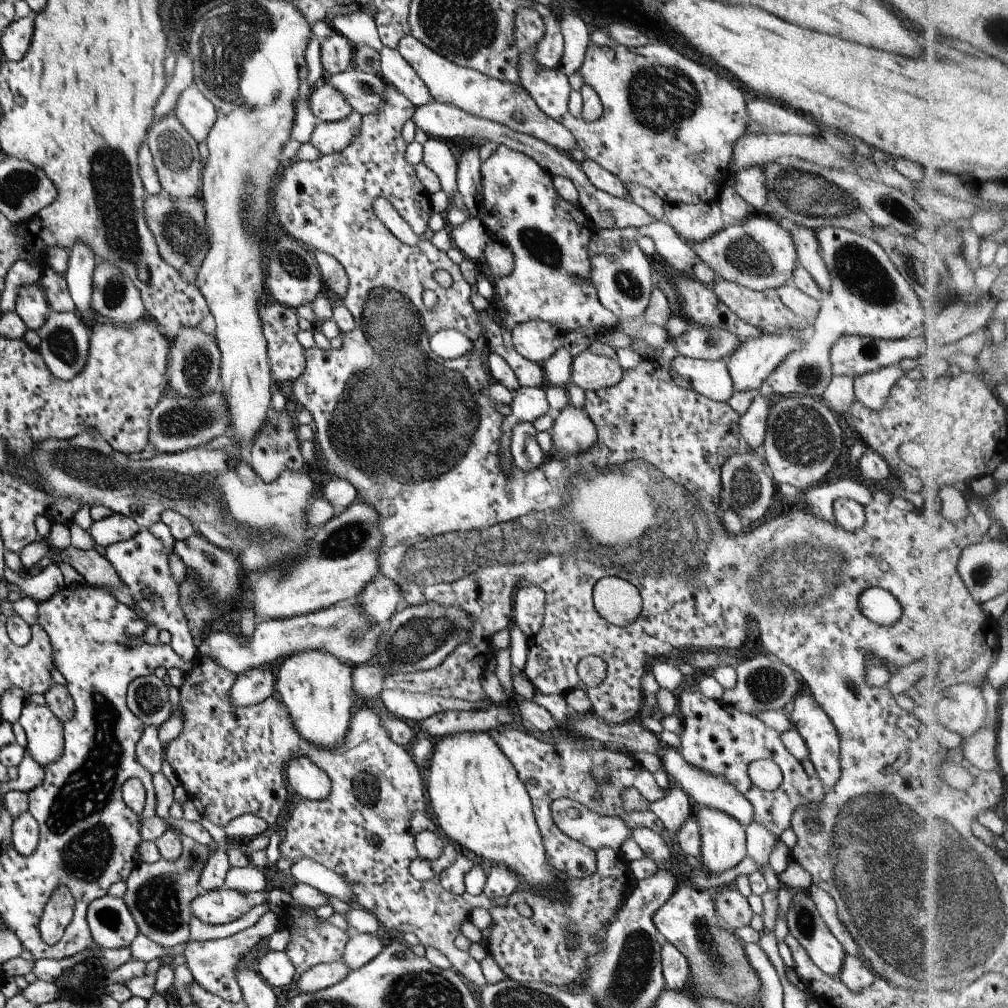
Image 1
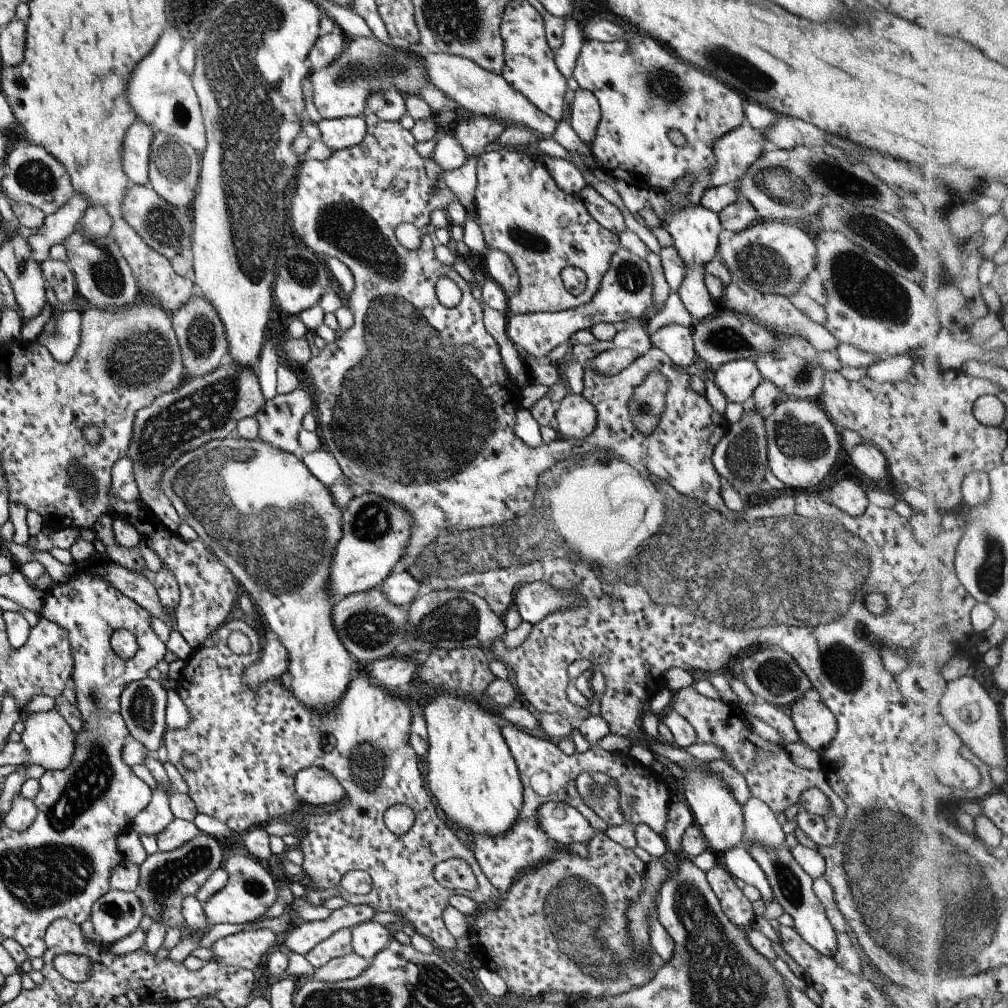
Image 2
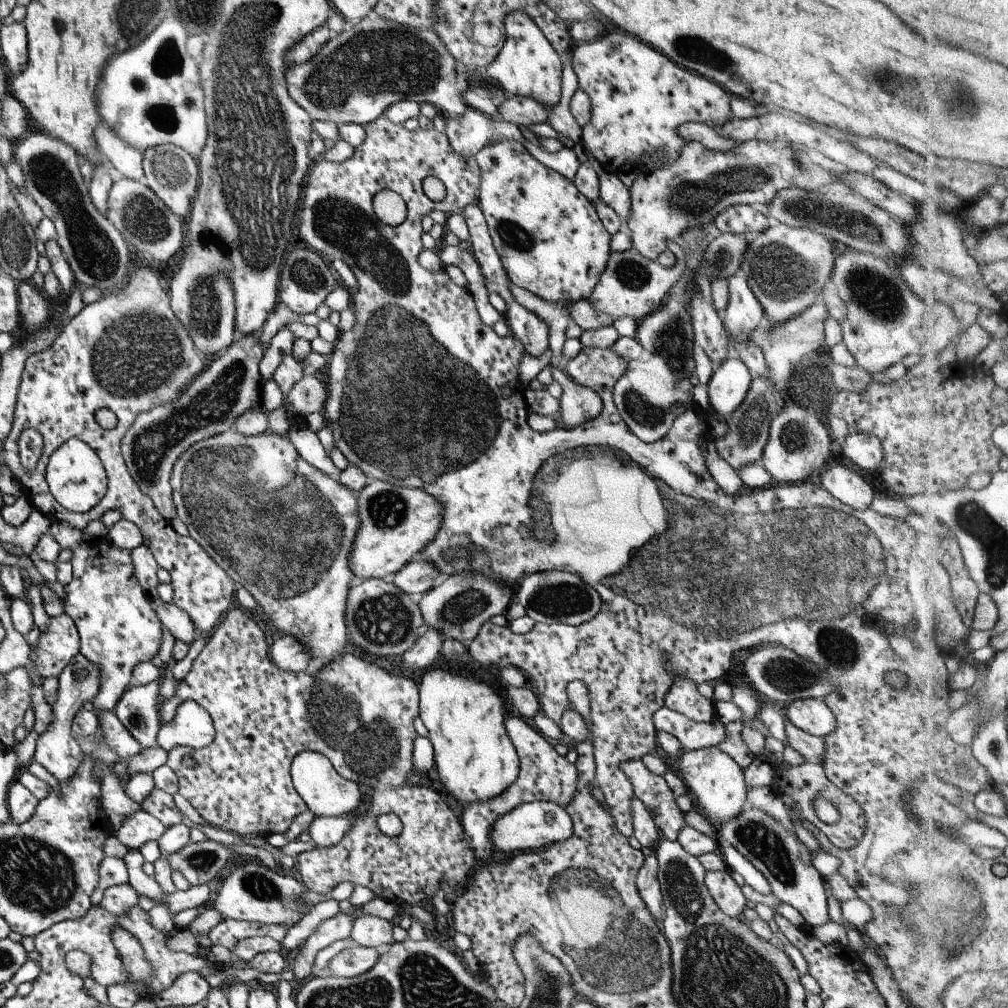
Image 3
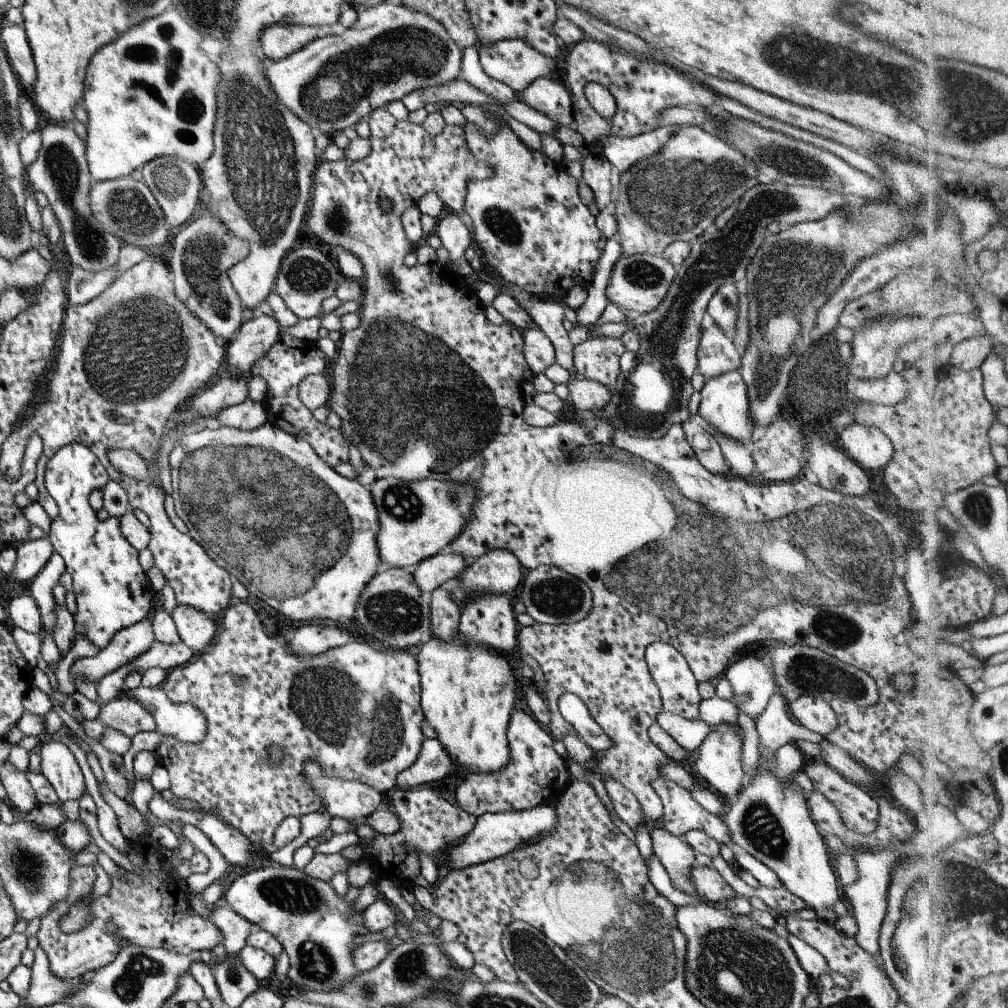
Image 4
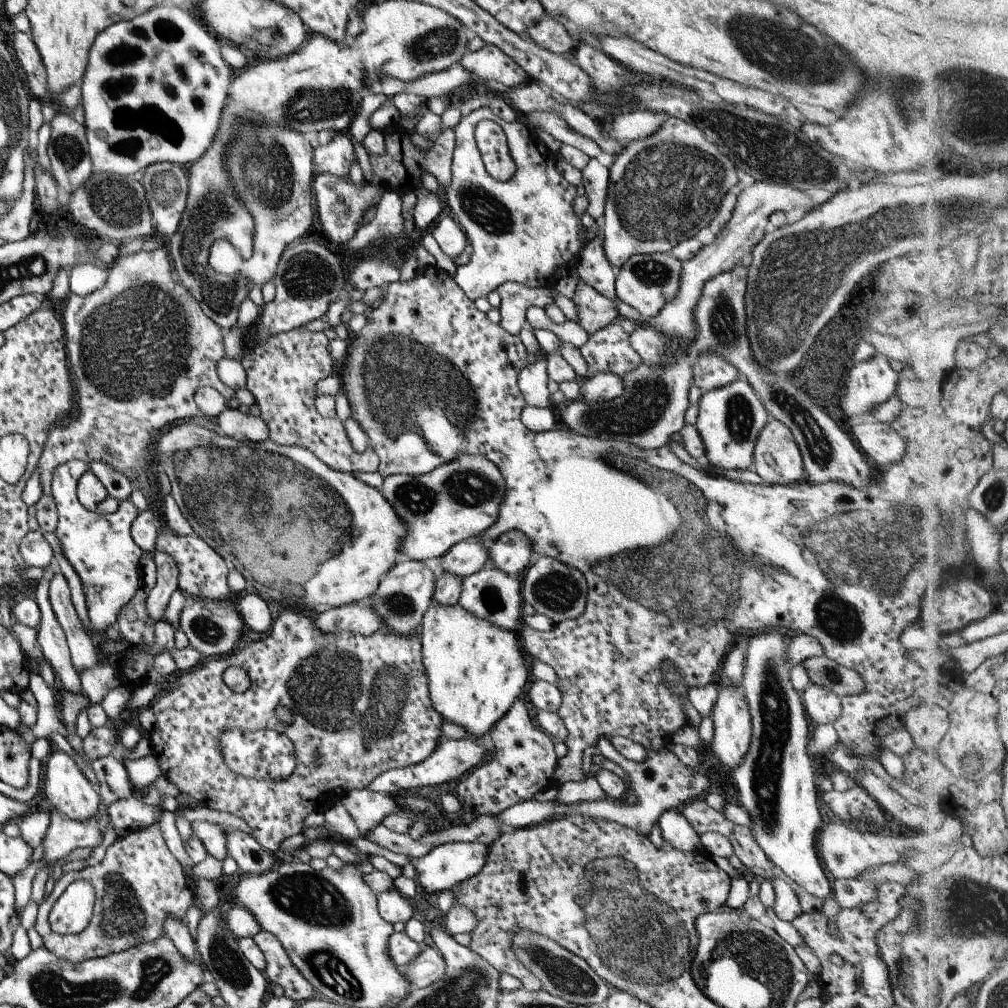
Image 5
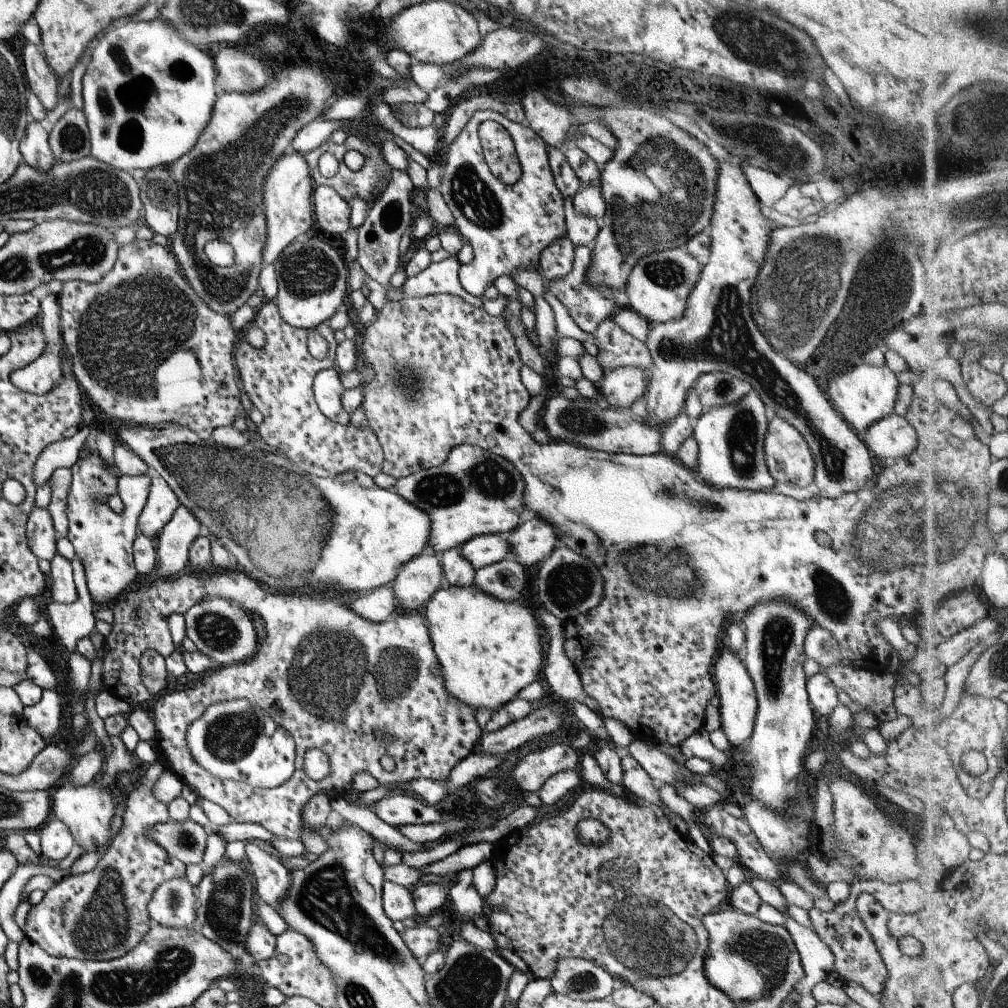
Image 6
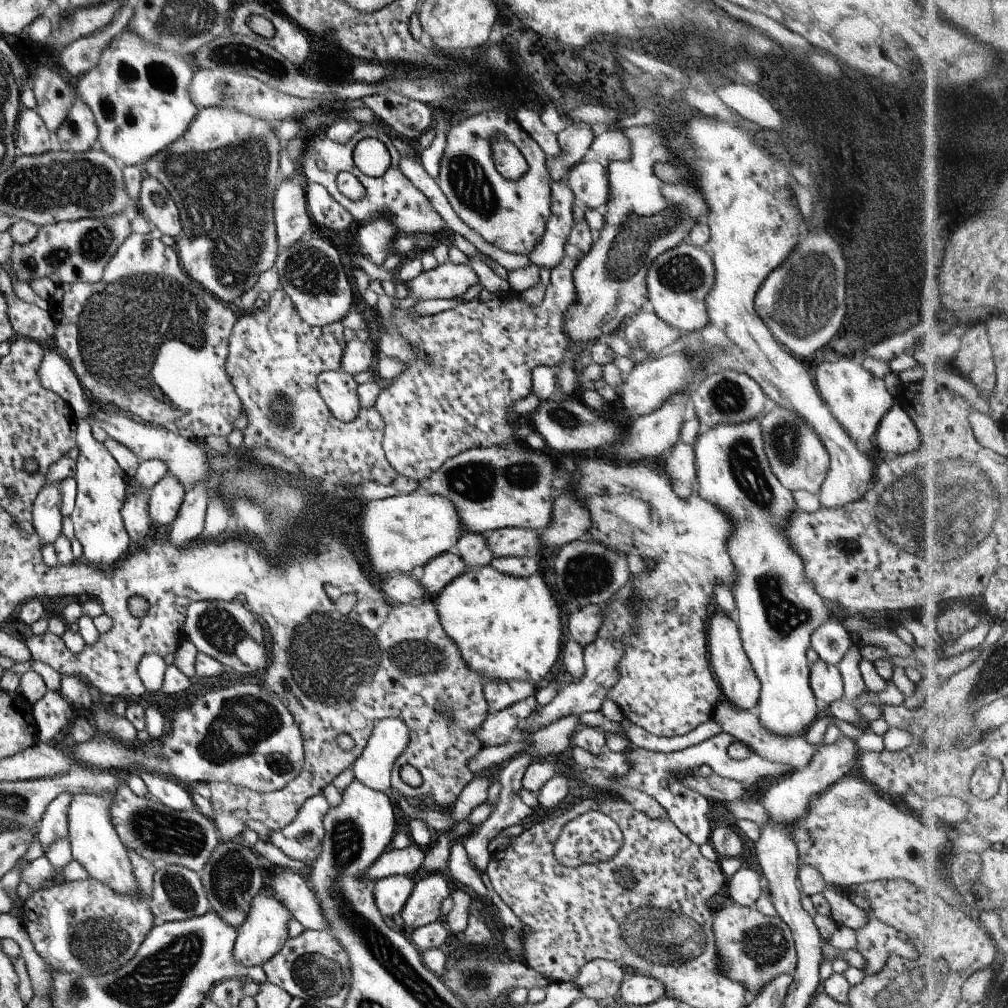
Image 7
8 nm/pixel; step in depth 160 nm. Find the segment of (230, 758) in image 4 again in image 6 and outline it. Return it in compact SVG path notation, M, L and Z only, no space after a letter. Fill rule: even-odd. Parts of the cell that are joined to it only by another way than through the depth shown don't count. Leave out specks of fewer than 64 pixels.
M234 565L226 569L215 568L213 571L196 571L187 567L170 577L155 574L150 581L145 578L136 581L123 596L119 596L111 604L111 629L103 639L100 682L105 690L122 698L130 706L150 698L151 695L140 680L139 656L147 648L165 644L165 638L171 638L167 630L169 614L183 614L192 604L212 596L233 601L250 615L260 616L264 620L267 634L265 642L257 646L251 658L215 667L204 674L202 681L197 682L193 688L171 693L158 700L153 718L156 730L154 748L163 756L167 770L176 774L182 784L185 782L193 786L197 790L197 797L221 806L231 820L258 824L275 837L291 840L300 832L302 806L314 794L326 794L329 802L342 796L349 790L354 774L359 771L369 773L380 786L387 789L391 789L391 785L419 778L447 782L445 780L449 778L451 769L472 752L472 747L483 734L483 730L475 723L476 708L463 704L444 687L441 667L434 653L422 610L395 611L389 618L376 623L364 619L344 605L349 602L349 597L343 594L329 594L329 598L321 593L313 593L311 596L293 591L271 594ZM234 698L246 698L248 703L257 703L266 713L272 714L273 722L291 735L296 752L294 773L279 786L269 790L258 789L241 781L220 779L203 770L190 757L185 738L187 725L199 718L206 706ZM375 729L386 730L388 738L378 741L374 737ZM309 749L319 749L328 758L329 772L319 782L310 779L303 768L303 755ZM381 756L393 758L393 770L387 772L381 768Z

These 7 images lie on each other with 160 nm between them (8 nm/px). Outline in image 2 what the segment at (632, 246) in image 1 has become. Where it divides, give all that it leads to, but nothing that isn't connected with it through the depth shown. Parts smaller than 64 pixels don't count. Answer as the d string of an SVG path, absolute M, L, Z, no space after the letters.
M618 247L613 252L608 269L588 305L555 313L535 312L506 315L505 334L516 350L525 352L534 360L543 361L551 350L566 342L569 336L579 330L591 329L599 323L614 324L627 322L629 319L639 320L643 317L646 308L653 307L651 292L652 277L647 262L629 250Z

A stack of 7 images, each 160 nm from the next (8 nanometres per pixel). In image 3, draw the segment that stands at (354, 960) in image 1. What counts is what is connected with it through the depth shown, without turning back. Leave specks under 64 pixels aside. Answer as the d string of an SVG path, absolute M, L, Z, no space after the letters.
M359 915L352 922L350 937L359 946L375 948L392 942L391 929L391 924L385 919Z

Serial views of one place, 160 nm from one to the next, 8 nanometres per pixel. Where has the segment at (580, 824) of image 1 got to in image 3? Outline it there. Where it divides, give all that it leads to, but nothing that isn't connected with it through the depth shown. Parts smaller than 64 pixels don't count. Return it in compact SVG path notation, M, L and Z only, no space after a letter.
M531 801L521 803L505 814L498 816L489 829L489 842L499 852L515 852L515 850L535 850L539 846L552 845L553 841L563 842L569 838L573 825L563 807L551 801Z

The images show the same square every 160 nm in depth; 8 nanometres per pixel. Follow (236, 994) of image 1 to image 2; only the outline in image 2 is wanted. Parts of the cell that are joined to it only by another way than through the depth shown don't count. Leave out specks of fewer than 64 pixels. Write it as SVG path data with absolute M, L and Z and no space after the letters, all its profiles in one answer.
M267 928L244 930L216 940L209 948L213 958L211 963L225 968L252 970L259 965L259 959L278 939Z

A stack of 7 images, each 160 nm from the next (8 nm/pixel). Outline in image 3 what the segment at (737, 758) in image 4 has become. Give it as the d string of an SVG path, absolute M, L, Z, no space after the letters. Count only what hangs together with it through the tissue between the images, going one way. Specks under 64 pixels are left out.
M717 745L694 751L685 751L677 760L687 794L691 796L695 809L716 828L731 817L736 817L747 806L744 774L739 765Z

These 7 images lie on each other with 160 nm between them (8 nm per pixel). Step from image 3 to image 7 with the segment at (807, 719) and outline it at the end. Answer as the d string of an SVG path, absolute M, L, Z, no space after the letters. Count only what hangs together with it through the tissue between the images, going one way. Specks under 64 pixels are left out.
M821 659L808 665L808 683L819 702L829 704L843 698L842 678L836 665L824 663Z

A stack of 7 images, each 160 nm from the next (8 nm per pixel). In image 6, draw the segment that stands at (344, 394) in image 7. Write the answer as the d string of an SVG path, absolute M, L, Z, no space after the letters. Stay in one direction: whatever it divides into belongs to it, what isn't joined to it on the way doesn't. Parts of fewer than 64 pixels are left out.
M331 367L316 372L312 380L312 393L317 408L325 418L340 425L347 425L350 414L342 405L345 388L341 384L338 371Z

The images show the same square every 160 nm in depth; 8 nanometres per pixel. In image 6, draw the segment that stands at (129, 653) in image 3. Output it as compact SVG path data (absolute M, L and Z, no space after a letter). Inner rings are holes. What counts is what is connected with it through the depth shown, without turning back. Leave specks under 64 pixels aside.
M87 445L85 446L89 452L84 457L79 457L70 467L71 471L71 485L69 494L66 498L66 507L64 513L66 514L66 519L68 520L68 531L66 534L66 538L71 542L74 548L74 555L79 559L81 562L82 567L84 568L84 577L86 580L86 587L89 591L90 597L95 604L105 604L105 602L111 602L108 606L111 607L111 604L115 602L119 596L123 596L129 588L131 588L132 584L136 581L139 581L139 576L137 571L134 567L134 562L132 561L132 542L136 535L136 518L138 517L139 511L143 508L145 504L147 495L148 495L148 488L150 485L150 476L151 470L147 470L147 473L140 474L139 476L127 476L127 475L120 475L118 470L114 468L113 465L108 465L101 457L100 454L95 450L94 445ZM112 494L116 494L120 501L123 503L123 513L121 515L116 514L115 512L111 511L108 505L108 498L112 496Z

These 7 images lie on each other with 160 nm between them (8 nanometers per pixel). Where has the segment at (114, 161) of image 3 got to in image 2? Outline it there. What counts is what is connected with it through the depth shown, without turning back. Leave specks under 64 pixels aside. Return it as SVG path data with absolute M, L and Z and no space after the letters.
M135 121L125 130L121 142L121 168L129 184L149 184L149 152L153 135L151 128L140 121Z

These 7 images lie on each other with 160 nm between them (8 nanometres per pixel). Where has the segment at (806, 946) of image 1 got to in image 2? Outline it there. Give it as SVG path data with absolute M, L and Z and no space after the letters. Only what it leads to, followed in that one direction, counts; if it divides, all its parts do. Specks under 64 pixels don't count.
M747 844L744 848L759 868L763 870L772 897L781 906L783 913L793 920L792 928L799 934L801 940L805 944L809 944L813 950L817 950L821 956L833 957L837 949L836 932L831 928L819 900L811 890L812 879L793 860L789 849L779 846L777 850L773 850L773 848L763 848L757 844L755 846Z

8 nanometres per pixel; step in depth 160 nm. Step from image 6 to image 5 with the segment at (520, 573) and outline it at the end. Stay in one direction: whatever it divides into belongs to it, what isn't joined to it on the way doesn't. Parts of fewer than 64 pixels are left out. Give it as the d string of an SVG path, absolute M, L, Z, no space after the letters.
M489 560L472 575L461 577L461 592L458 603L463 610L490 620L493 624L507 630L518 630L521 626L523 600L520 595L520 577L511 576L497 567L491 567Z

